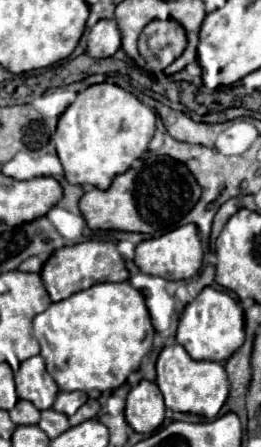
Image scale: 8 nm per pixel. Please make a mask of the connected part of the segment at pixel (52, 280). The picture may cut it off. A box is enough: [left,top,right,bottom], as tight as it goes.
[41,240,129,302]

